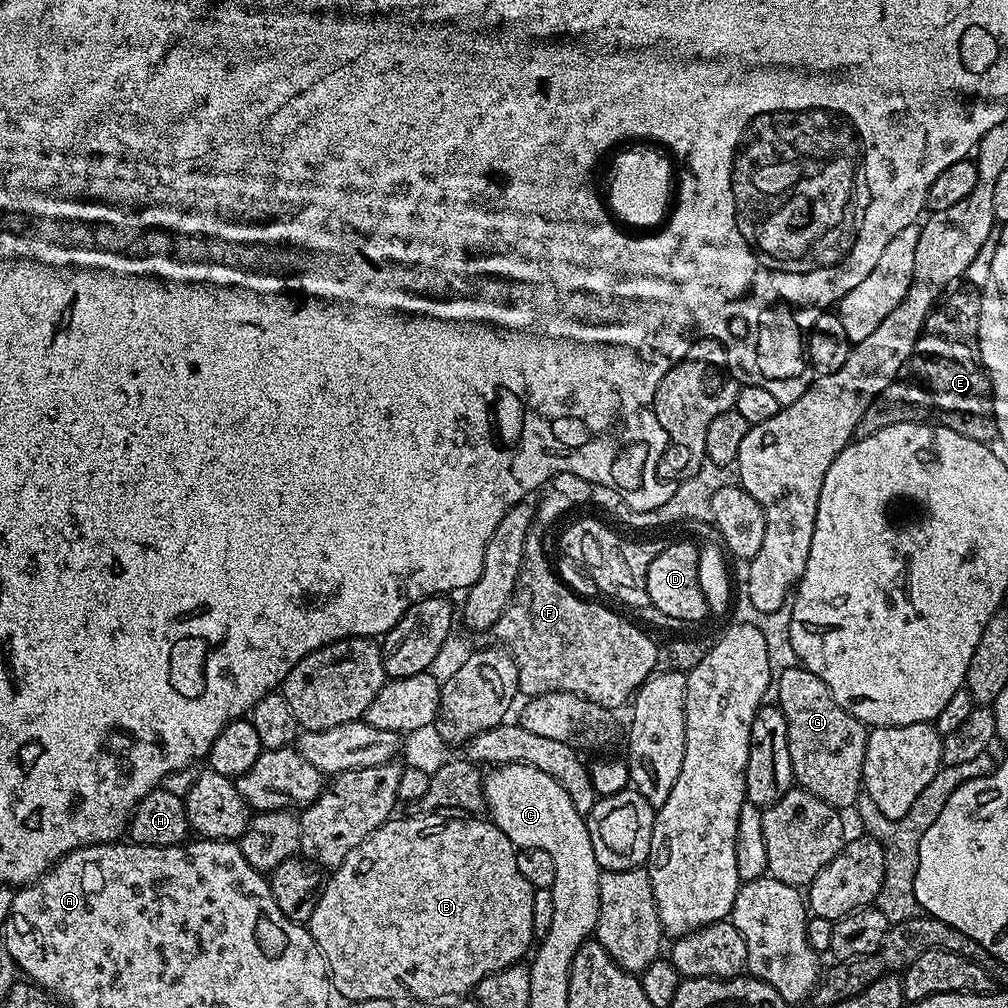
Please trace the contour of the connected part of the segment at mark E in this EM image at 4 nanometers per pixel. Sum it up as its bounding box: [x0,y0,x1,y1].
[910,288,997,445]

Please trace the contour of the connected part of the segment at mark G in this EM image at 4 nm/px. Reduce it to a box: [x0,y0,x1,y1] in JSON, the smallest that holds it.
[774,666,869,810]

